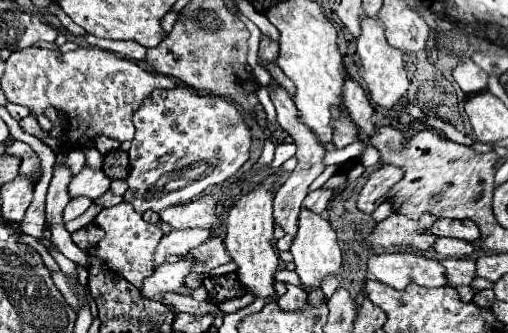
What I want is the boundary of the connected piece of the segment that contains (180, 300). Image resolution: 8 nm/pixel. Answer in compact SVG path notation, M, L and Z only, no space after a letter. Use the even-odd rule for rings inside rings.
M163 293L165 297L161 299L167 307L173 307L175 313L191 313L191 315L201 315L201 313L213 313L215 317L223 317L223 313L209 301L195 301L189 295L179 295L179 293Z

